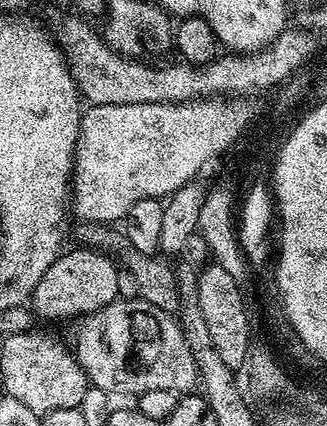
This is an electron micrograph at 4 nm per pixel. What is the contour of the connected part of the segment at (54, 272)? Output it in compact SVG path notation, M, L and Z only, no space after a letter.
M76 246L73 252L65 251L42 274L38 286L32 291L30 308L44 320L75 321L81 316L98 312L120 296L120 272L111 256L87 246Z

